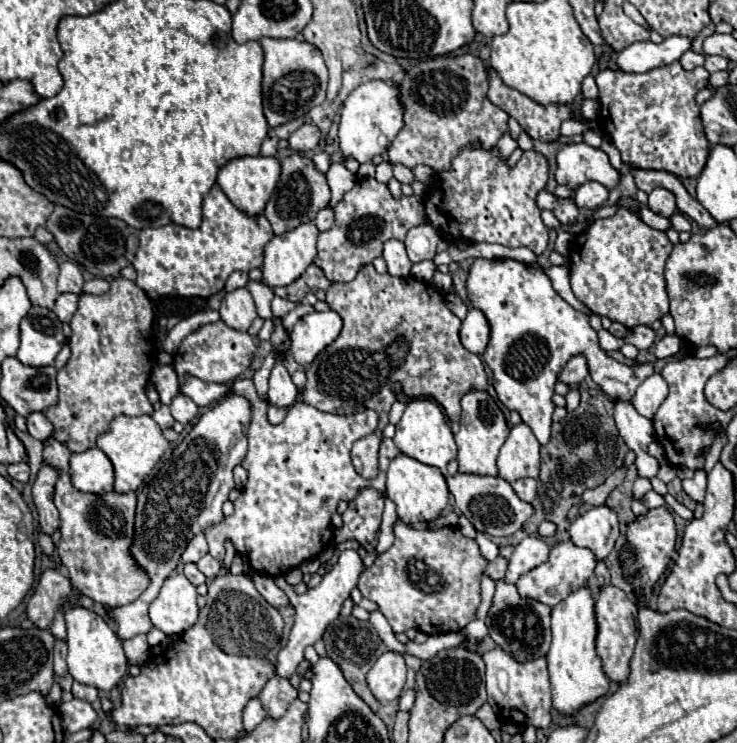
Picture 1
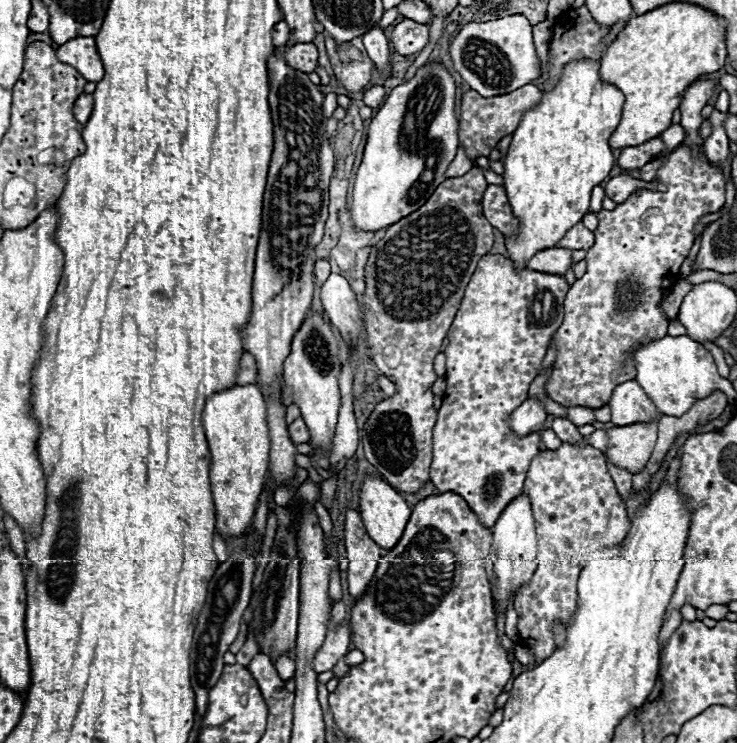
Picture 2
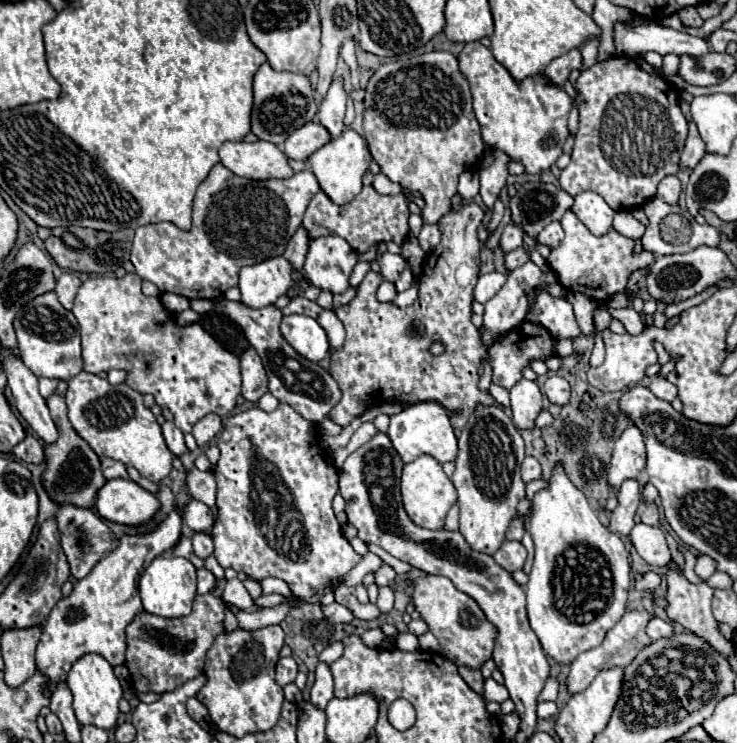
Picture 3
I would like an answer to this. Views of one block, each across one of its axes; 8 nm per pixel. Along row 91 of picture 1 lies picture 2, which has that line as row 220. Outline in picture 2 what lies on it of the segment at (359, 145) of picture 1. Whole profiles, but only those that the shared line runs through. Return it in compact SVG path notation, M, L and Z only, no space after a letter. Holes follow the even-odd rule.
M426 62L416 70L416 74L410 80L396 86L388 94L386 102L382 104L382 108L378 110L378 114L372 118L368 126L368 140L366 140L362 164L356 172L352 206L350 206L356 228L370 230L370 232L388 228L390 224L418 210L434 194L434 190L446 180L446 170L454 160L458 148L458 118L454 108L456 108L456 82L440 62ZM426 170L434 172L432 182L420 182L420 176Z

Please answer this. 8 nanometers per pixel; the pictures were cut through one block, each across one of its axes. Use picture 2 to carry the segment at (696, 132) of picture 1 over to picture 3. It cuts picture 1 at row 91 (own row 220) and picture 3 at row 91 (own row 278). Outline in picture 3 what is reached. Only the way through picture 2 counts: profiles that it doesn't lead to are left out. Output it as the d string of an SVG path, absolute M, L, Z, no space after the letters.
M612 56L580 72L576 86L576 104L580 110L580 128L574 138L570 164L562 170L558 182L570 196L592 190L600 194L612 210L638 210L656 194L658 182L678 172L680 152L688 136L688 122L682 116L678 90L674 84L644 72L634 58Z

